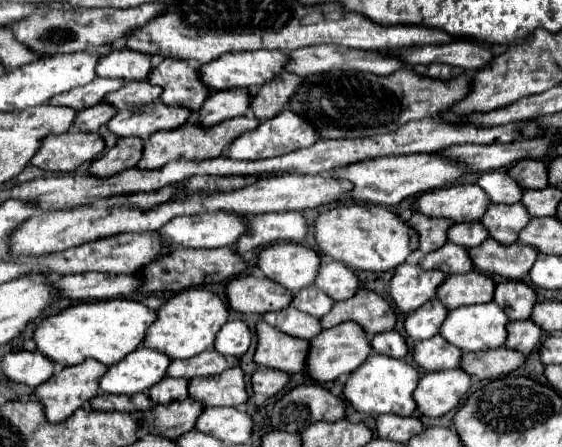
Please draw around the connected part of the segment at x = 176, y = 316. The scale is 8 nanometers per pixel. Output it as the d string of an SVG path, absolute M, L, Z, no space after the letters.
M186 289L158 309L158 323L146 333L146 347L158 349L172 359L190 359L214 345L216 333L230 319L228 305L208 289Z

